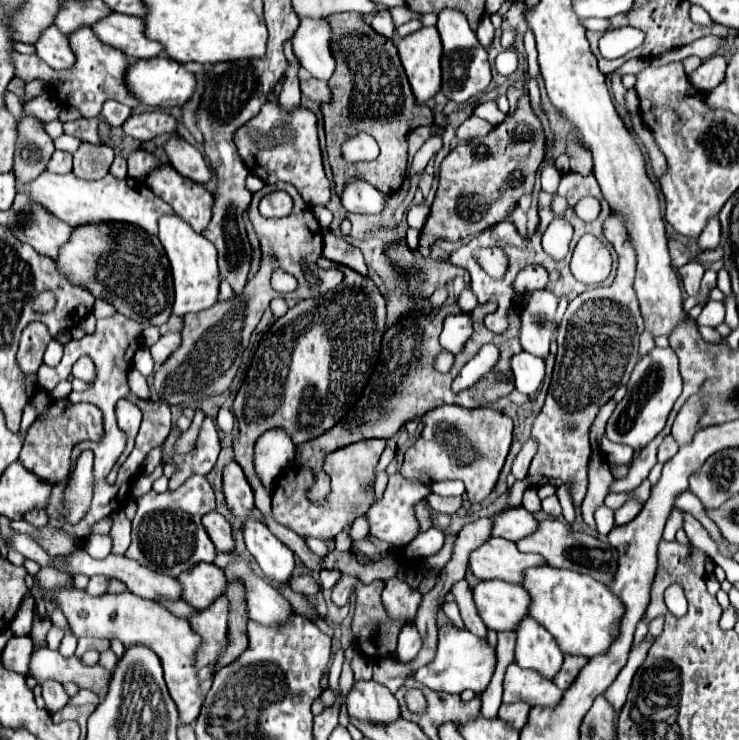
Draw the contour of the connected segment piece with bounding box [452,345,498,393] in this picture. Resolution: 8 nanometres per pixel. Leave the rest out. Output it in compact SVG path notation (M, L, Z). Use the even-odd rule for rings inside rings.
M484 345L458 373L458 377L452 383L452 389L458 393L470 385L474 385L476 381L480 381L498 361L498 349L494 345Z

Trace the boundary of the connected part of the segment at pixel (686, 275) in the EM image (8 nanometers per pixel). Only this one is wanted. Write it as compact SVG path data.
M690 261L684 267L680 267L678 271L680 271L682 283L684 283L684 291L690 297L700 297L700 281L704 275L704 265L698 261Z

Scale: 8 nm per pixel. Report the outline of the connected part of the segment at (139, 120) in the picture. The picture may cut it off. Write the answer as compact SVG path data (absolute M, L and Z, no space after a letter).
M160 111L134 113L124 121L122 129L126 135L130 135L138 141L150 141L162 133L174 133L176 119L166 115L166 113L160 113Z

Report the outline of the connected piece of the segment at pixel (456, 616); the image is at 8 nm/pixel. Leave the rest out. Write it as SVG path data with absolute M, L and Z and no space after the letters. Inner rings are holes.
M444 603L444 605L442 605L442 611L446 613L446 617L448 617L456 627L460 627L460 629L464 627L464 623L462 623L462 619L460 619L460 612L456 603Z

